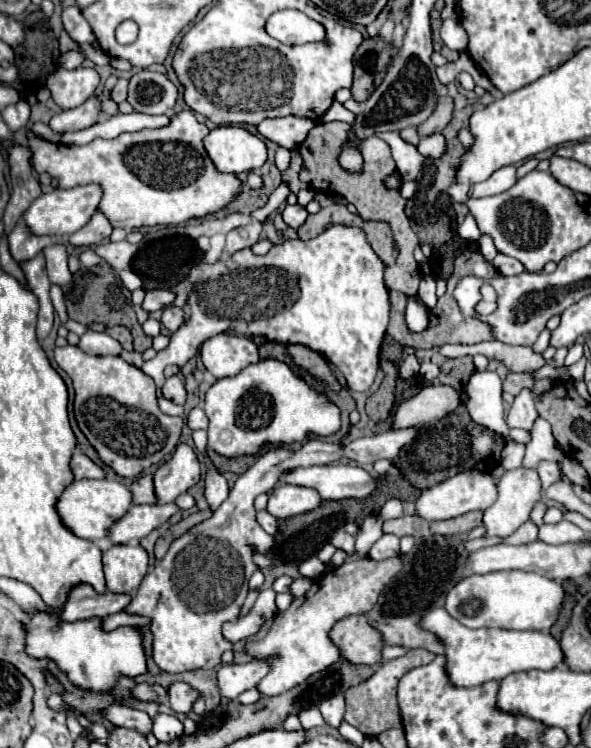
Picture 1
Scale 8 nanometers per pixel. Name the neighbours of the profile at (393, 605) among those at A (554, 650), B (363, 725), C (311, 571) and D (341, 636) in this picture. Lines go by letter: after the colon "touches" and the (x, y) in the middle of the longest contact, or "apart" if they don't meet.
A: touches (432, 631)
B: touches (423, 648)
C: apart
D: touches (376, 629)

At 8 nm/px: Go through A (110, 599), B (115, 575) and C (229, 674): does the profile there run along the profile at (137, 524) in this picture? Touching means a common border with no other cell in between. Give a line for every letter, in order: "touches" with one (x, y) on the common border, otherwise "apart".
A: apart
B: touches (126, 543)
C: apart

